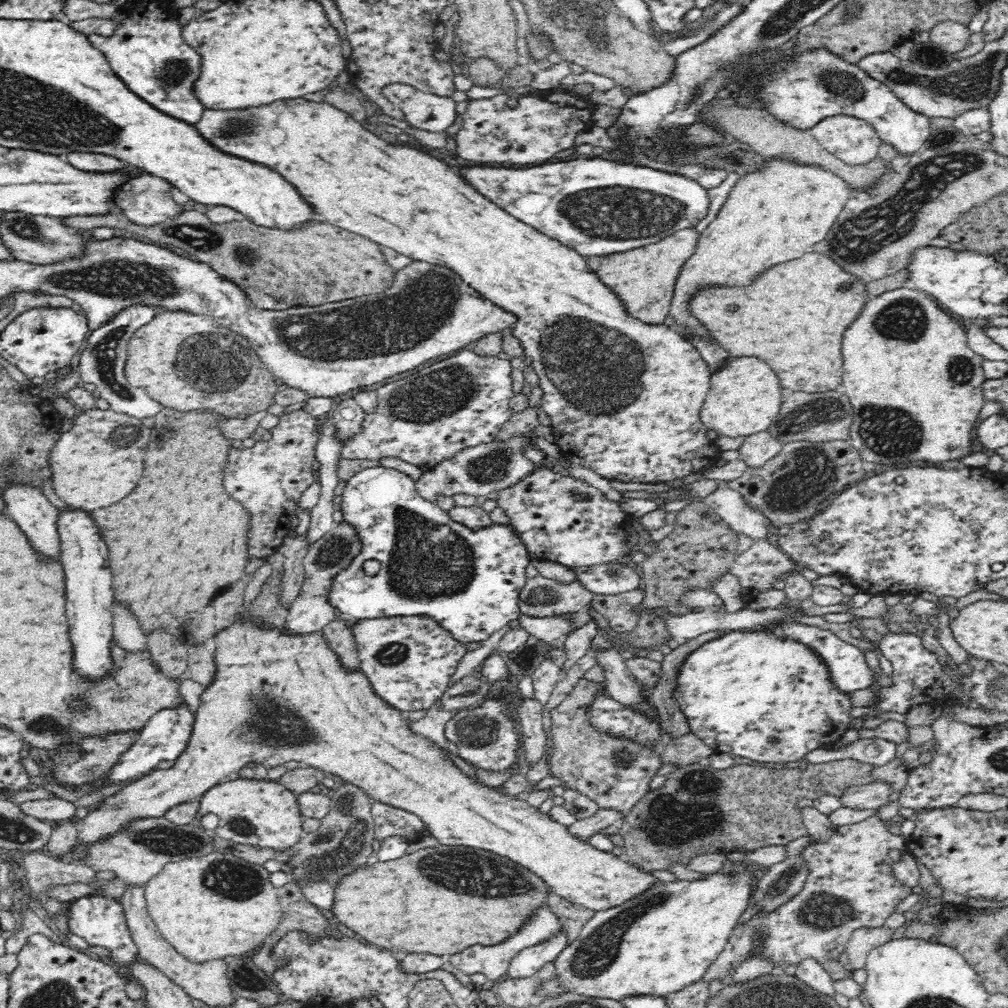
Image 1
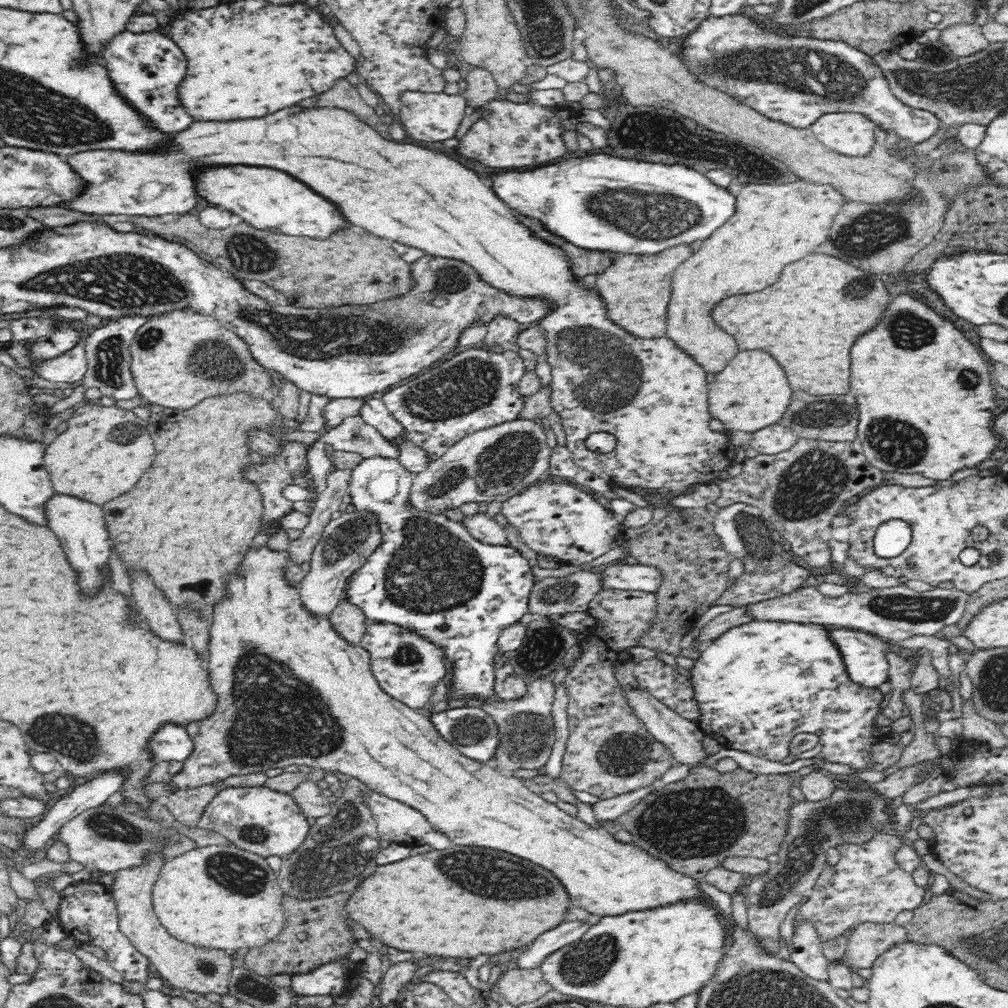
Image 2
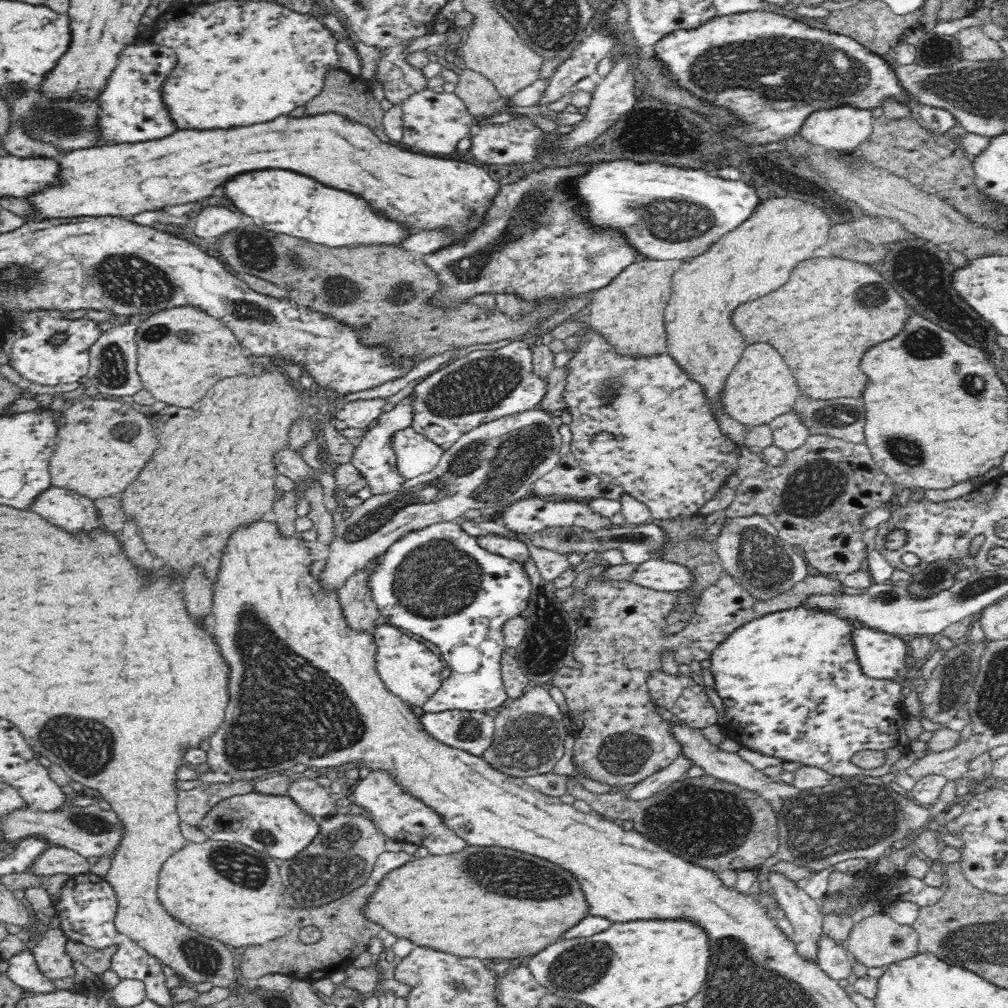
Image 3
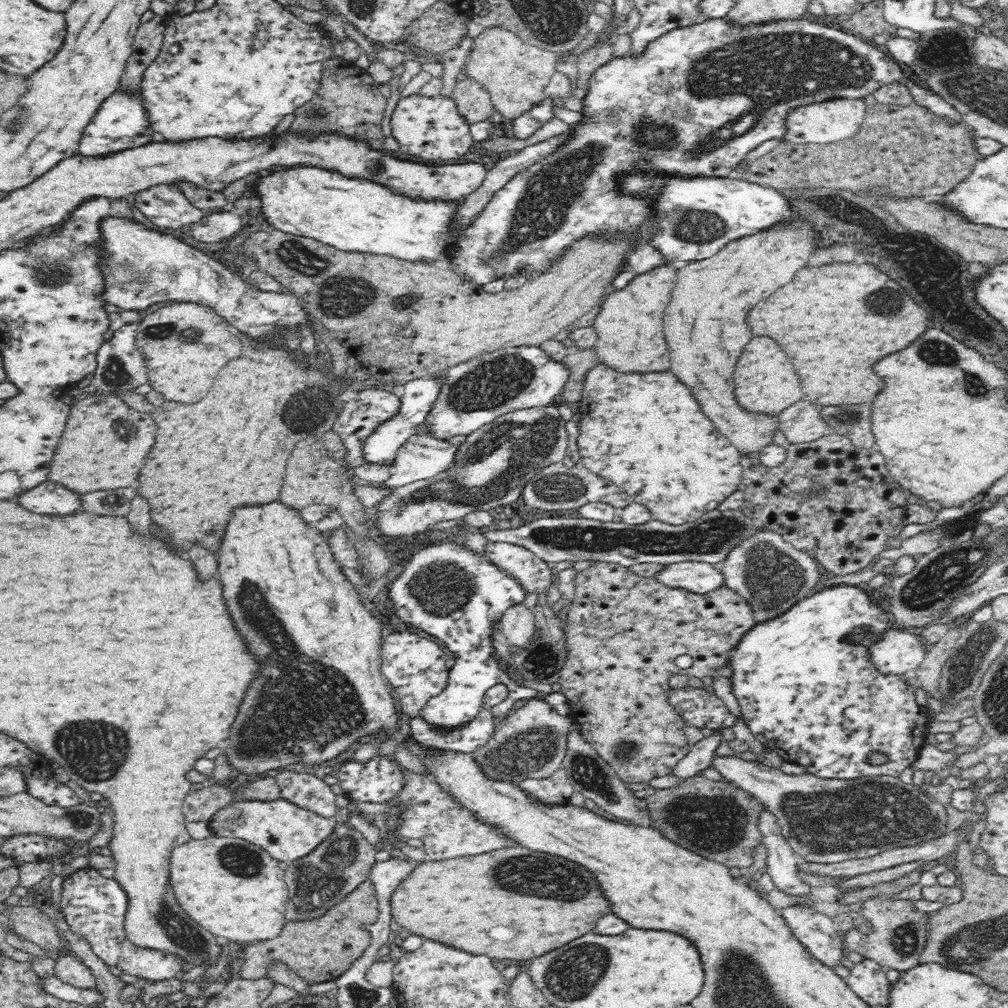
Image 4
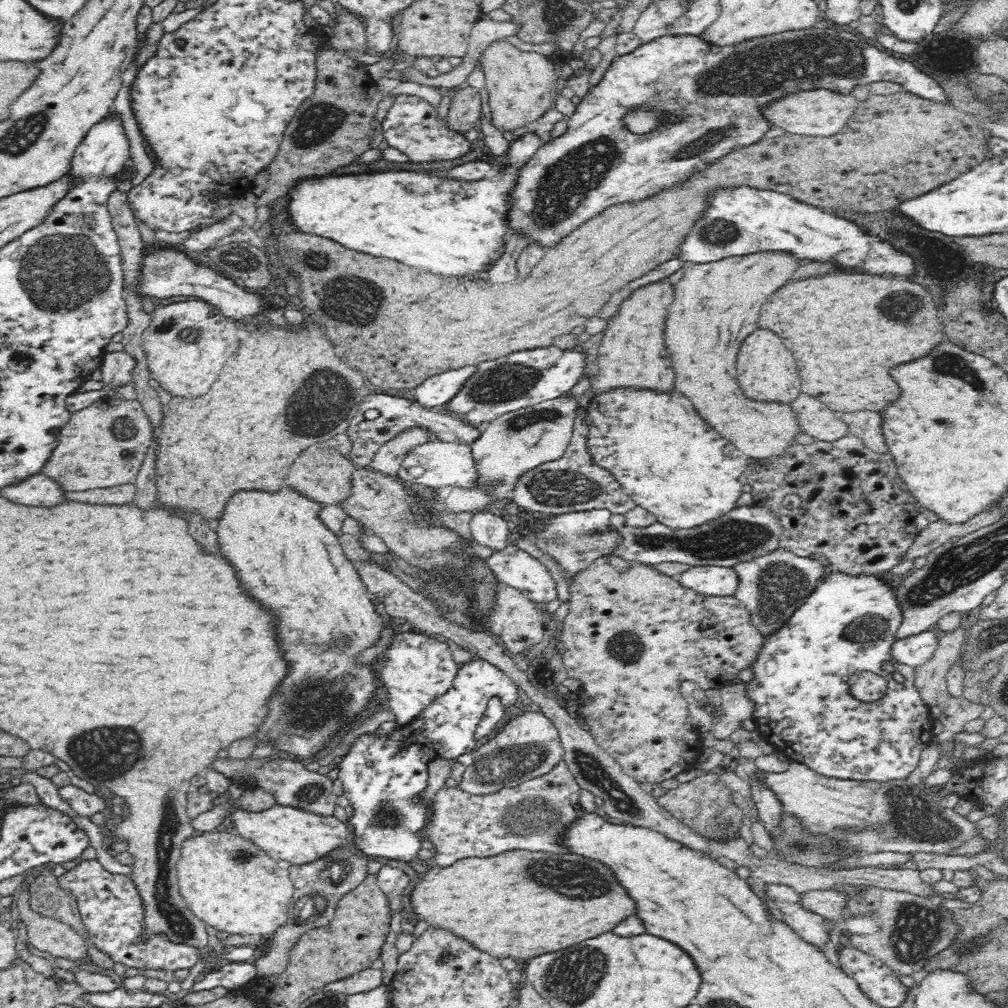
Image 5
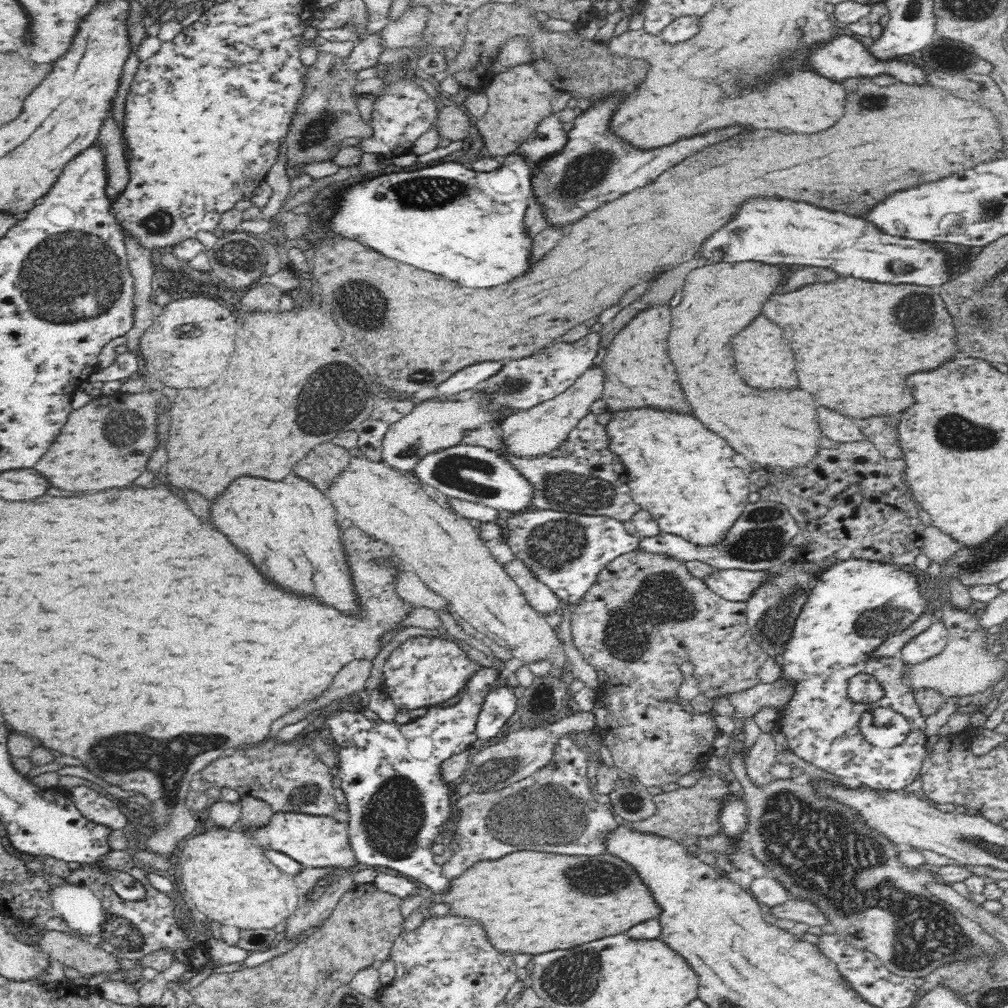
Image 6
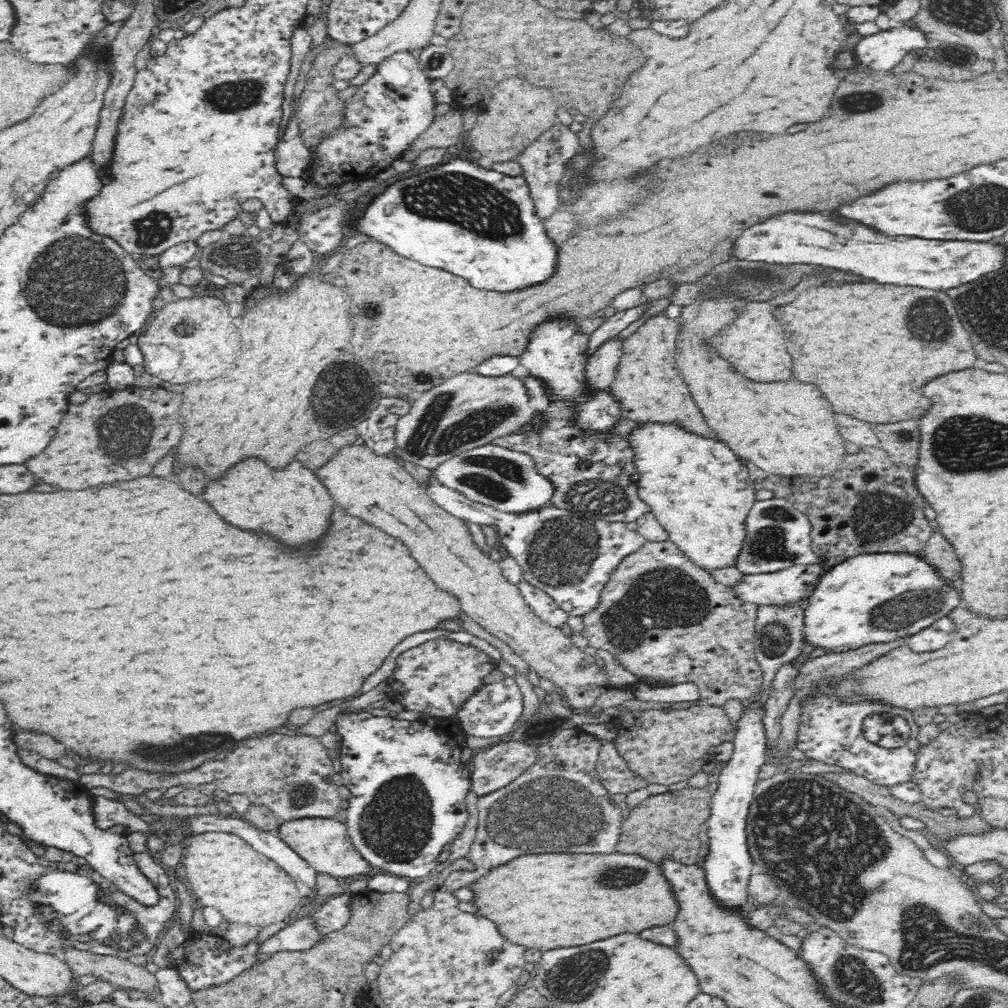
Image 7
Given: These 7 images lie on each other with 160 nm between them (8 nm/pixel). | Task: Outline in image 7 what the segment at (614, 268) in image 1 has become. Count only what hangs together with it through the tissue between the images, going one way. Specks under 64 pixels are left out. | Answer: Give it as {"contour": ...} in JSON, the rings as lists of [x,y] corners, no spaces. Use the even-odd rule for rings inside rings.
{"contour":[[[660,314],[656,316],[648,318],[625,340],[624,354],[616,370],[616,380],[610,386],[616,400],[622,403],[623,415],[642,424],[674,424],[690,434],[698,434],[702,438],[720,442],[720,436],[706,424],[676,364],[676,322]]]}

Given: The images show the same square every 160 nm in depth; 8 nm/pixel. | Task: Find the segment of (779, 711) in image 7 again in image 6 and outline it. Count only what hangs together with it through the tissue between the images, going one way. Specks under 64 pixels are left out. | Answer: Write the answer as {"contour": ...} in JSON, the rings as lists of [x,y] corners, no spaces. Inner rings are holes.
{"contour":[[[772,731],[761,732],[745,762],[745,770],[750,780],[757,785],[763,785],[773,779],[769,770],[774,763],[777,763],[778,751],[778,744],[774,740]]]}

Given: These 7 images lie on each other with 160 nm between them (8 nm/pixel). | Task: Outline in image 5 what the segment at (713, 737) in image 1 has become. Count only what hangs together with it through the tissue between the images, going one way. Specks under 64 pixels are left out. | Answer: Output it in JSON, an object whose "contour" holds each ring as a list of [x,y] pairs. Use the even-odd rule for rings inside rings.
{"contour":[[[833,571],[832,574],[824,577],[812,594],[801,604],[788,622],[780,628],[775,635],[766,636],[764,638],[763,651],[760,652],[759,659],[752,666],[754,671],[754,681],[750,681],[750,689],[748,693],[757,703],[758,713],[755,715],[754,722],[757,729],[755,732],[760,732],[761,738],[766,739],[768,743],[775,747],[778,755],[787,759],[789,762],[798,762],[807,764],[814,771],[830,778],[866,781],[884,783],[892,780],[907,780],[910,773],[916,770],[920,762],[922,752],[931,742],[933,737],[932,729],[934,722],[930,717],[930,708],[926,707],[919,696],[918,690],[914,686],[914,667],[899,663],[892,657],[892,644],[896,641],[896,634],[903,620],[903,608],[900,607],[899,597],[896,596],[895,585],[886,582],[880,576],[874,574],[856,574],[845,573],[842,571]],[[883,663],[889,663],[893,667],[893,672],[888,672],[882,669]],[[856,671],[870,671],[882,675],[887,682],[886,696],[884,699],[872,703],[862,703],[854,700],[848,691],[848,677]]]}

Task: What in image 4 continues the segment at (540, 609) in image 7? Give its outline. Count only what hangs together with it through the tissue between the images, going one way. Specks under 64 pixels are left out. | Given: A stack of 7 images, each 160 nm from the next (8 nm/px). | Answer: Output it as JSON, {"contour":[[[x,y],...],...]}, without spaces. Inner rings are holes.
{"contour":[[[488,542],[484,557],[495,564],[509,578],[521,584],[530,594],[548,594],[552,588],[550,564],[527,548],[510,543]]]}

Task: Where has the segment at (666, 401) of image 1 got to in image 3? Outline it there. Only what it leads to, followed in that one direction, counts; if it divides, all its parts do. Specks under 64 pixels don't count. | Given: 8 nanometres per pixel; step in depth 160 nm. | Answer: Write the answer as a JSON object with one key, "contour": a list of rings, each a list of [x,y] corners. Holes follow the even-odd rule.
{"contour":[[[338,114],[316,118],[280,116],[280,120],[272,120],[272,124],[256,124],[252,128],[172,132],[170,136],[150,140],[148,144],[140,142],[66,151],[58,160],[56,180],[40,192],[25,196],[30,212],[23,220],[134,216],[148,208],[164,208],[190,200],[199,202],[198,198],[210,196],[228,180],[244,172],[266,168],[304,172],[334,188],[360,192],[394,220],[404,220],[422,230],[448,224],[451,232],[457,234],[454,240],[480,226],[479,222],[498,188],[496,179],[474,164],[428,158],[384,142],[380,158],[380,140],[366,126],[348,122]],[[591,328],[579,329],[577,335],[578,349],[574,351],[574,356],[566,364],[570,374],[568,374],[568,384],[566,384],[566,390],[564,390],[564,400],[572,415],[572,421],[569,424],[572,431],[571,451],[578,464],[585,471],[595,474],[596,477],[605,482],[622,487],[632,498],[643,502],[649,508],[652,520],[688,520],[688,518],[700,514],[702,506],[708,500],[712,500],[726,486],[726,480],[732,474],[737,474],[740,456],[740,447],[736,446],[735,442],[732,442],[725,434],[720,432],[718,422],[710,414],[708,404],[704,400],[704,394],[700,392],[700,386],[696,386],[692,380],[688,380],[688,376],[684,376],[684,372],[680,372],[680,368],[668,356],[658,356],[658,358],[652,358],[652,360],[632,360],[628,356],[618,355],[615,351],[612,351],[612,348],[605,343],[604,339],[598,337]],[[602,432],[609,432],[617,439],[618,448],[615,452],[599,453],[592,447],[594,438],[598,434],[602,434]]]}

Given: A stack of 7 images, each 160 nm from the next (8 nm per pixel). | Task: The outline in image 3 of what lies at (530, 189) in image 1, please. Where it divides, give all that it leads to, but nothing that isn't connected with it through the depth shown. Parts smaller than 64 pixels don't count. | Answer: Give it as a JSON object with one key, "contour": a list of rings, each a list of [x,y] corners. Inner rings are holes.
{"contour":[[[614,160],[614,162],[603,161],[604,164],[592,164],[592,172],[588,174],[588,178],[577,179],[576,182],[576,192],[580,193],[580,197],[585,200],[585,209],[590,210],[588,212],[589,218],[592,218],[594,224],[602,224],[601,228],[610,228],[614,226],[616,229],[622,230],[631,241],[633,245],[636,245],[638,251],[642,253],[644,258],[650,260],[682,260],[684,258],[696,258],[696,256],[704,255],[710,248],[716,244],[722,237],[728,235],[730,232],[736,231],[739,227],[742,227],[748,219],[752,219],[752,216],[759,210],[759,206],[763,204],[764,199],[758,193],[758,187],[746,183],[746,181],[741,180],[726,180],[720,176],[712,175],[704,168],[696,169],[690,168],[676,168],[676,166],[662,166],[662,164],[636,164],[636,162],[630,162],[630,160]]]}

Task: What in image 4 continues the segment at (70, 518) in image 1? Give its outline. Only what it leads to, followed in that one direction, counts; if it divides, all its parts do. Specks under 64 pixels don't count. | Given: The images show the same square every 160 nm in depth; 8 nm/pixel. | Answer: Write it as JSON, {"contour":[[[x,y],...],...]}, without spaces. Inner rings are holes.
{"contour":[[[50,480],[18,496],[18,502],[38,514],[70,514],[80,508],[80,496],[76,492]]]}

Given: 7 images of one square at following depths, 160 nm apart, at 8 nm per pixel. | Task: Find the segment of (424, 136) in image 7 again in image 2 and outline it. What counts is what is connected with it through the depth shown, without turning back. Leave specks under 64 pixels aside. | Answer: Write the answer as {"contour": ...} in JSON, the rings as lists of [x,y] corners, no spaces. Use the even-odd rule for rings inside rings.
{"contour":[[[470,67],[466,73],[463,73],[463,76],[466,80],[466,90],[462,92],[462,96],[466,99],[468,106],[484,109],[492,100],[499,98],[499,86],[487,70]]]}

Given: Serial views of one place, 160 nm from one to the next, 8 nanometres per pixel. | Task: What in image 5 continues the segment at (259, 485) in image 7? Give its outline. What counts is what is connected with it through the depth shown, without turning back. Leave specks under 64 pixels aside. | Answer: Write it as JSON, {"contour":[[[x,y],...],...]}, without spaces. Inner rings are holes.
{"contour":[[[284,485],[278,489],[278,492],[268,492],[268,490],[238,490],[232,494],[232,498],[228,498],[228,504],[224,506],[222,510],[222,516],[218,518],[218,542],[220,542],[220,548],[224,552],[224,556],[228,556],[228,560],[232,560],[232,564],[236,564],[236,570],[240,572],[240,578],[246,580],[244,586],[248,588],[248,592],[252,592],[252,596],[258,596],[258,600],[262,600],[266,606],[278,610],[276,614],[280,616],[280,636],[282,636],[282,642],[284,642],[284,648],[286,648],[286,656],[288,660],[292,662],[292,674],[288,676],[288,680],[284,682],[284,688],[282,688],[282,694],[278,700],[272,702],[272,710],[270,710],[270,718],[268,722],[264,722],[264,725],[256,733],[256,737],[260,739],[260,742],[274,742],[274,747],[278,750],[285,751],[295,755],[299,760],[307,759],[315,754],[319,753],[327,742],[332,738],[332,734],[336,734],[340,729],[344,729],[347,725],[354,727],[354,722],[360,717],[367,704],[376,700],[377,690],[380,687],[378,677],[374,673],[372,666],[356,666],[356,662],[352,662],[352,658],[355,660],[355,656],[363,648],[369,647],[373,642],[376,642],[379,638],[381,628],[385,626],[384,619],[375,611],[375,604],[373,603],[373,595],[368,594],[367,588],[363,584],[360,575],[356,571],[356,566],[344,554],[342,546],[338,541],[339,534],[332,532],[329,529],[320,512],[323,511],[325,504],[318,502],[300,491],[296,490],[290,485]],[[342,634],[348,634],[350,638],[350,646],[342,646],[342,642],[348,642],[344,638],[338,638]]]}

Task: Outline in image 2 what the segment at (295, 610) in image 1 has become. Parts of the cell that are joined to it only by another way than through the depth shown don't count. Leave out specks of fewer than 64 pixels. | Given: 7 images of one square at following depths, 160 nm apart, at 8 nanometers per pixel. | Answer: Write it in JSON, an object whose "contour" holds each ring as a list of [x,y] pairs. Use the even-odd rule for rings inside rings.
{"contour":[[[356,509],[353,512],[338,513],[326,525],[320,542],[312,552],[310,570],[300,582],[300,597],[304,607],[314,615],[330,615],[345,595],[350,576],[366,564],[366,560],[384,542],[384,531],[380,517],[374,511]]]}

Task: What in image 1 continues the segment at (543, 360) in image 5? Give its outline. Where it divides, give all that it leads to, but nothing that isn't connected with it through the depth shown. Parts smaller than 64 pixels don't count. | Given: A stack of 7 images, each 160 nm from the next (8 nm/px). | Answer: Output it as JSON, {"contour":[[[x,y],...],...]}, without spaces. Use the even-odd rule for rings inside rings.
{"contour":[[[468,348],[460,349],[460,352],[430,367],[416,369],[414,374],[393,383],[381,385],[376,393],[378,412],[364,416],[364,432],[346,442],[340,454],[350,459],[360,457],[376,460],[396,456],[423,470],[435,467],[465,446],[496,439],[504,423],[513,415],[510,400],[515,395],[510,358],[504,355],[480,356]]]}

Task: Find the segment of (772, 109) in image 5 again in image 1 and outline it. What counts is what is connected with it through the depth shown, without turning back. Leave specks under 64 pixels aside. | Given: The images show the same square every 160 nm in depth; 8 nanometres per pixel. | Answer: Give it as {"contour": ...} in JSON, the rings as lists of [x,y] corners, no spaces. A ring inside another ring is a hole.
{"contour":[[[844,113],[823,118],[808,132],[824,150],[852,165],[874,160],[882,141],[870,123]]]}

